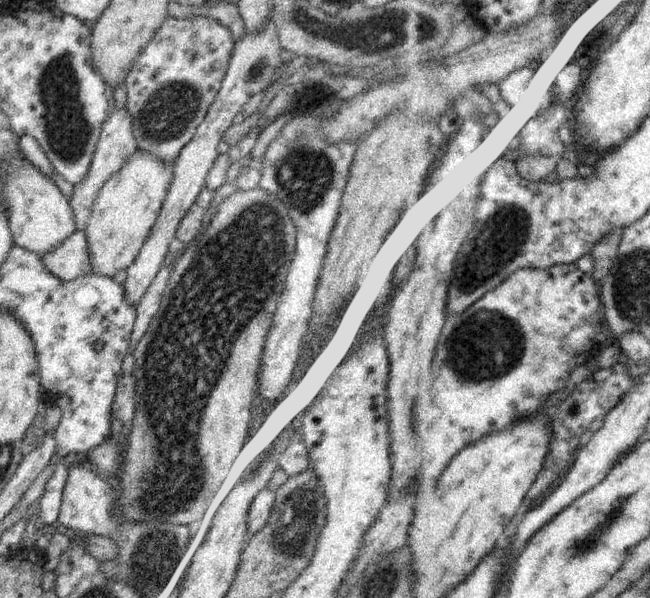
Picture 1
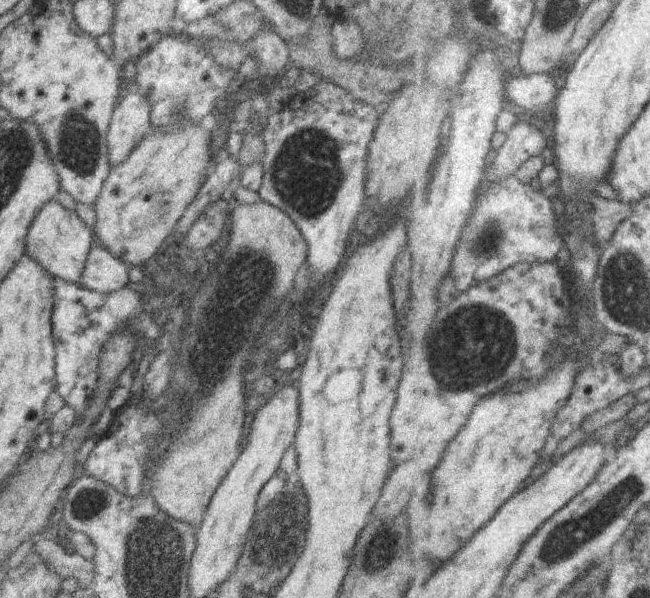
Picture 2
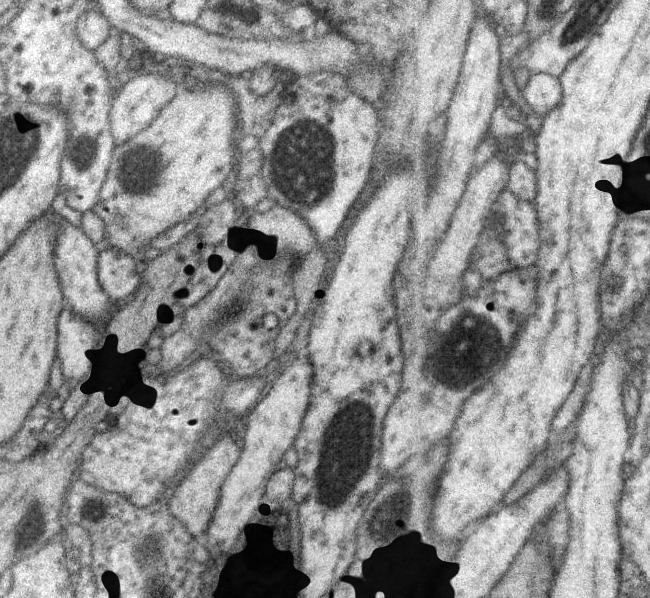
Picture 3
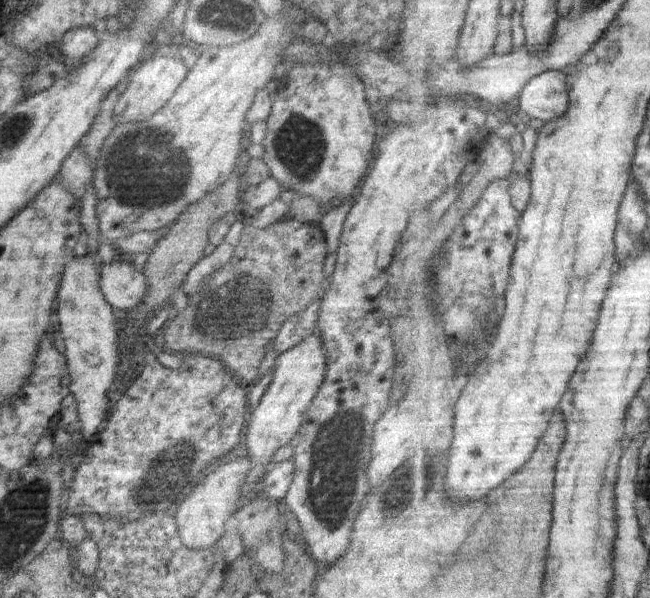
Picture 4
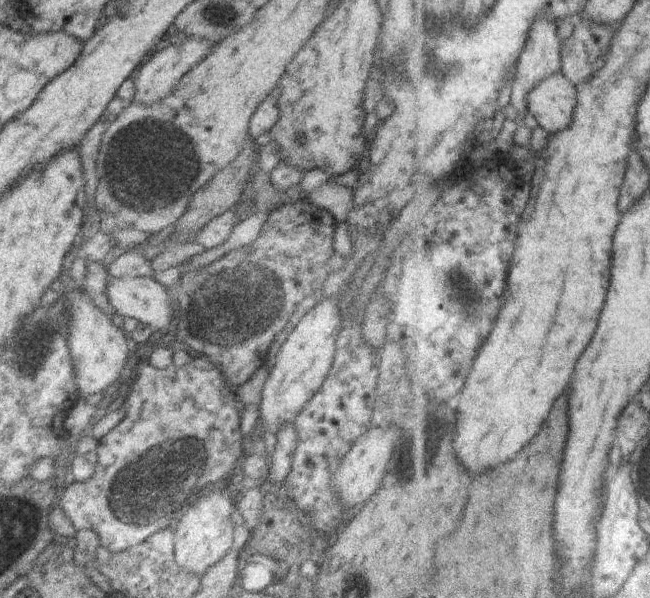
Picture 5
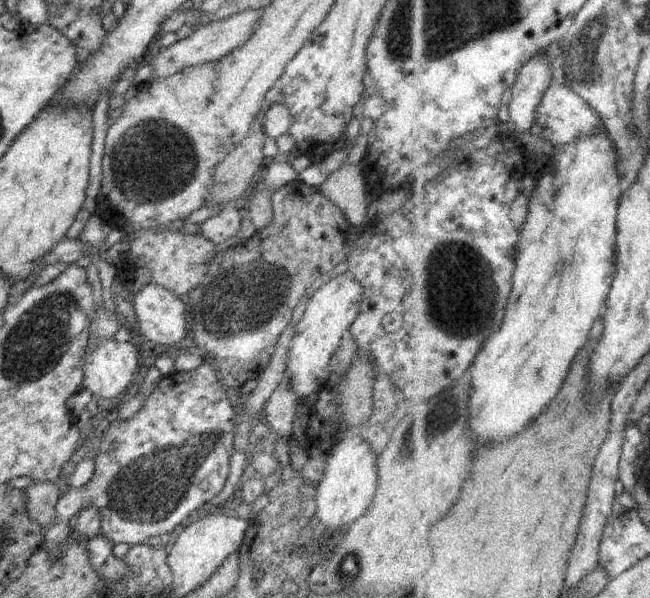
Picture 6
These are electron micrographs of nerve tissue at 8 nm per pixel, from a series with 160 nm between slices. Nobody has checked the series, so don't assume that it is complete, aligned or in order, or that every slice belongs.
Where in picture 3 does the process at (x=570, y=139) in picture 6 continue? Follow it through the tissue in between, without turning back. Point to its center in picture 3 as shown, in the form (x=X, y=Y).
(x=545, y=93)

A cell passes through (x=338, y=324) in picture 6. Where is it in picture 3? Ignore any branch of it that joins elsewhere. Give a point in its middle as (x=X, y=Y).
(x=272, y=428)

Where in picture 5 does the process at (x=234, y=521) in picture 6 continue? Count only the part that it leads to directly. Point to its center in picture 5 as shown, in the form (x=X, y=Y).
(x=203, y=536)

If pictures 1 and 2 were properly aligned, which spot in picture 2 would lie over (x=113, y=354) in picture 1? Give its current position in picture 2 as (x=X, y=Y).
(x=119, y=359)

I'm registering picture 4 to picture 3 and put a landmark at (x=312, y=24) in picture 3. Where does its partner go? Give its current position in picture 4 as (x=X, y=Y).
(x=312, y=24)

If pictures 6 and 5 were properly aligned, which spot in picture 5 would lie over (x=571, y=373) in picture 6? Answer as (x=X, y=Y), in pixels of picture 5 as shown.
(x=571, y=373)

